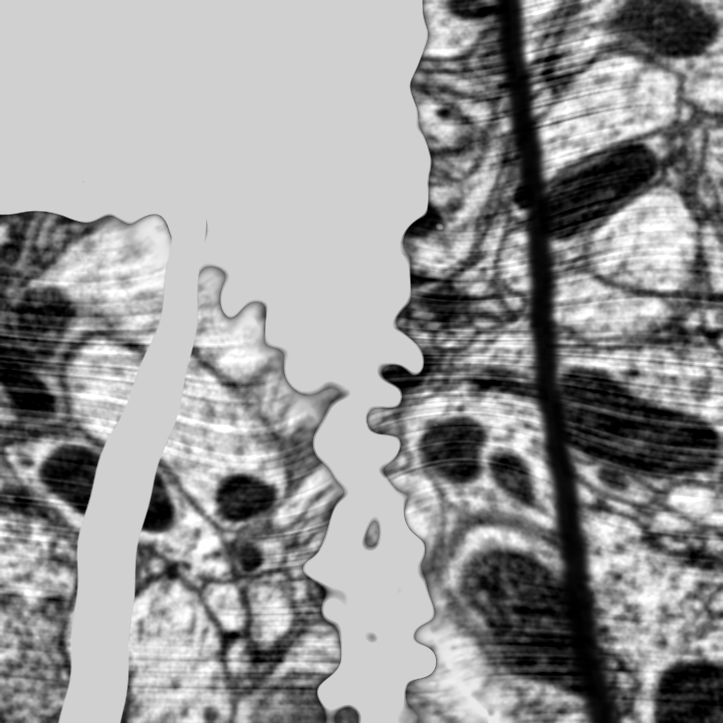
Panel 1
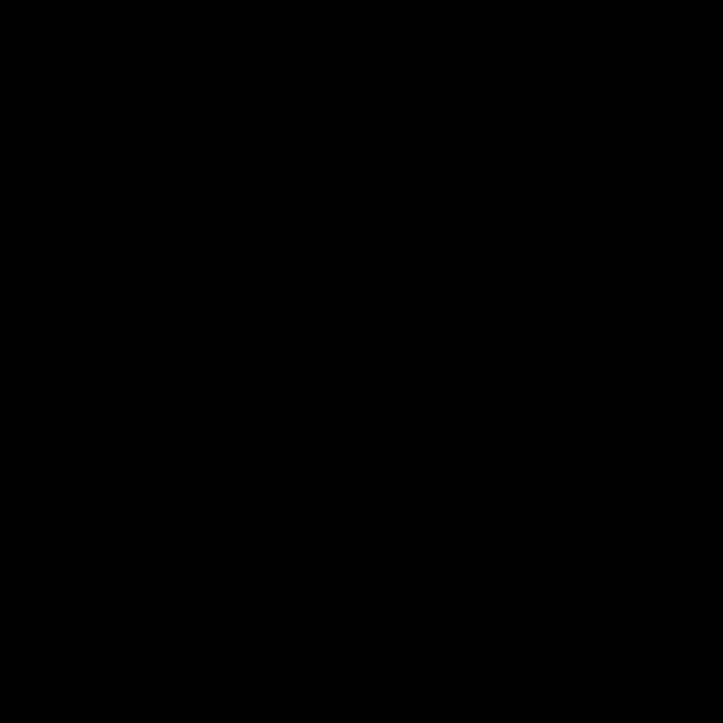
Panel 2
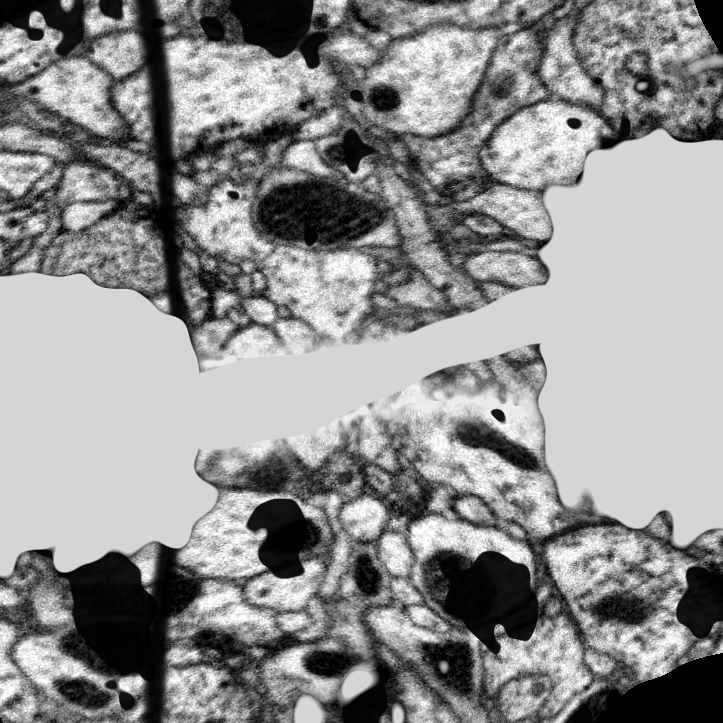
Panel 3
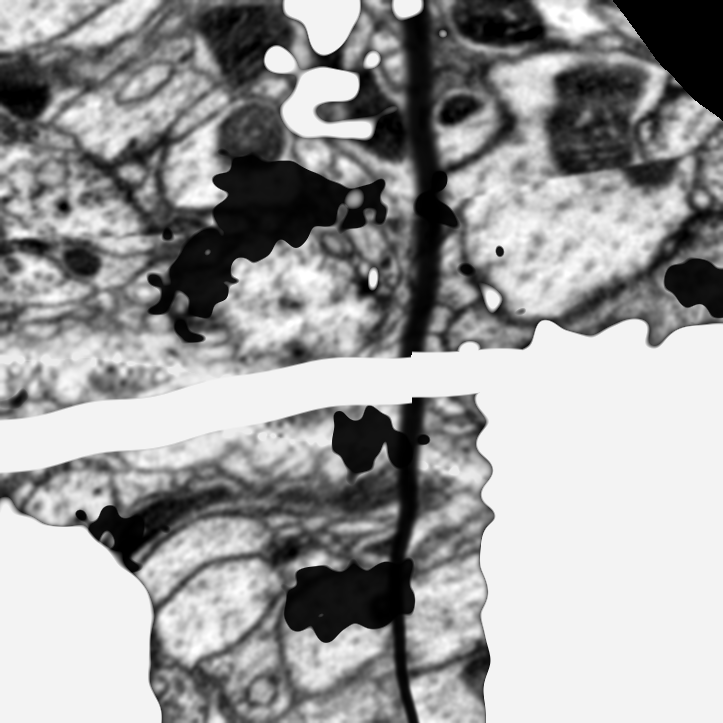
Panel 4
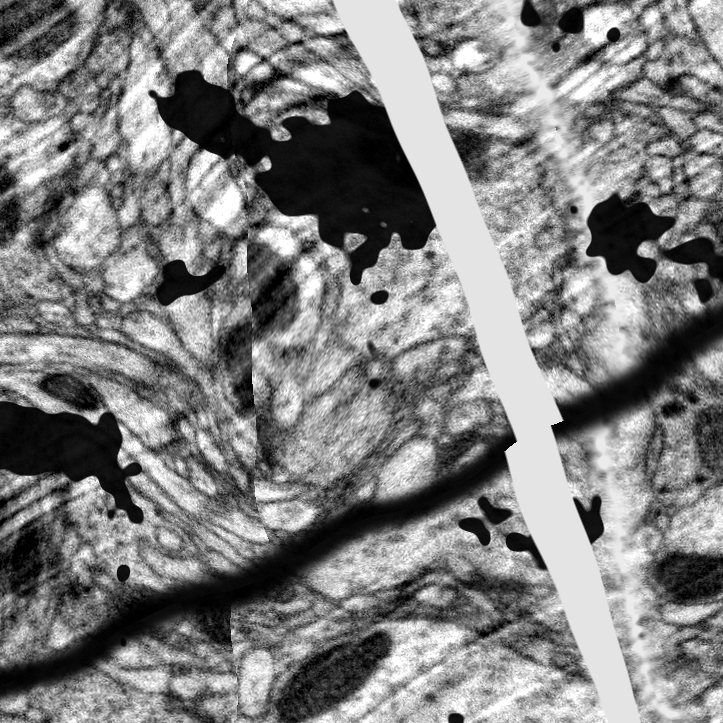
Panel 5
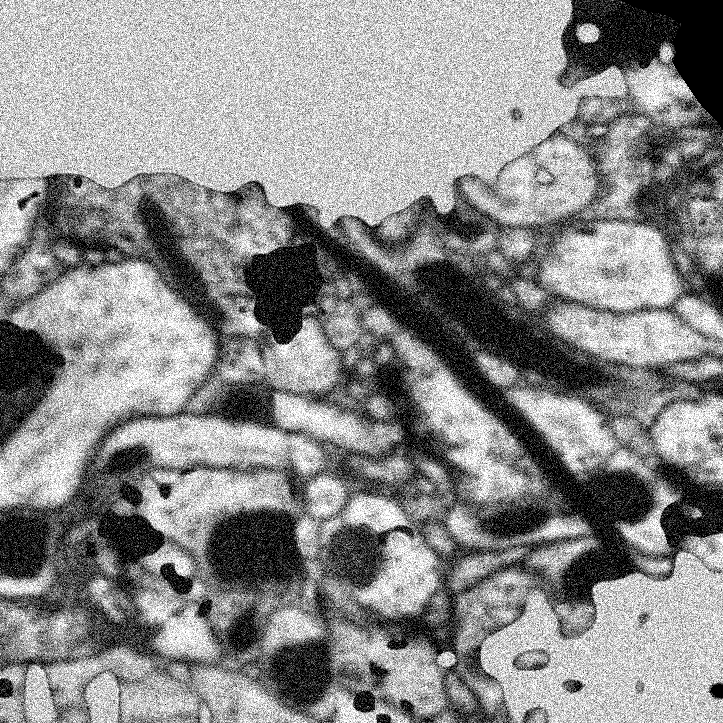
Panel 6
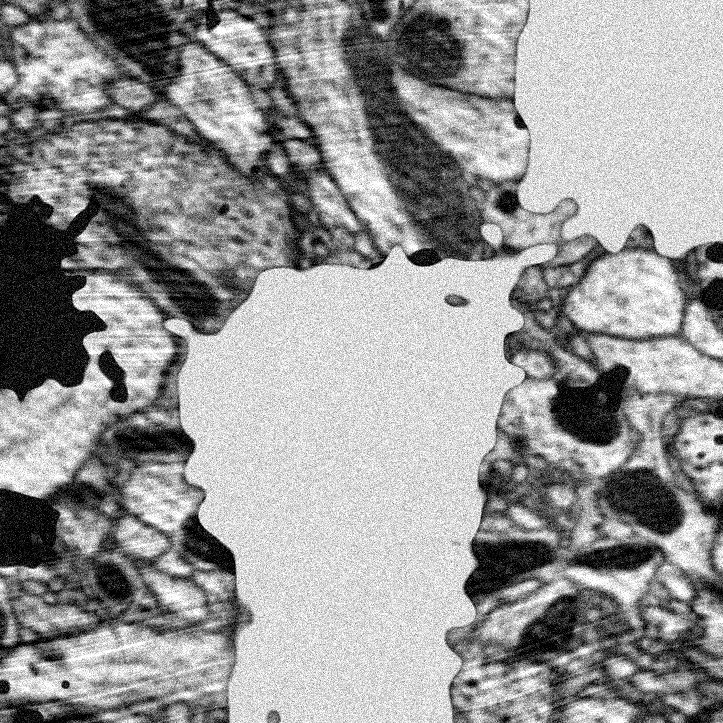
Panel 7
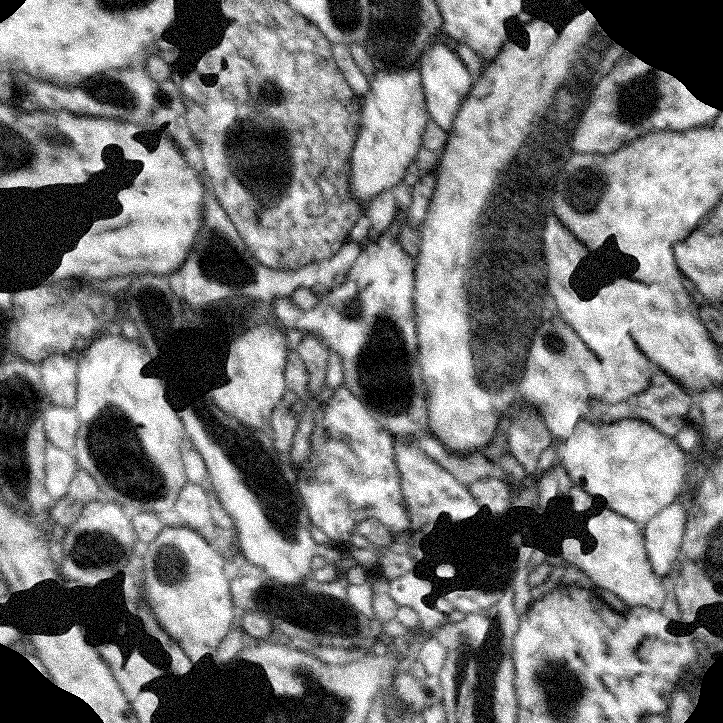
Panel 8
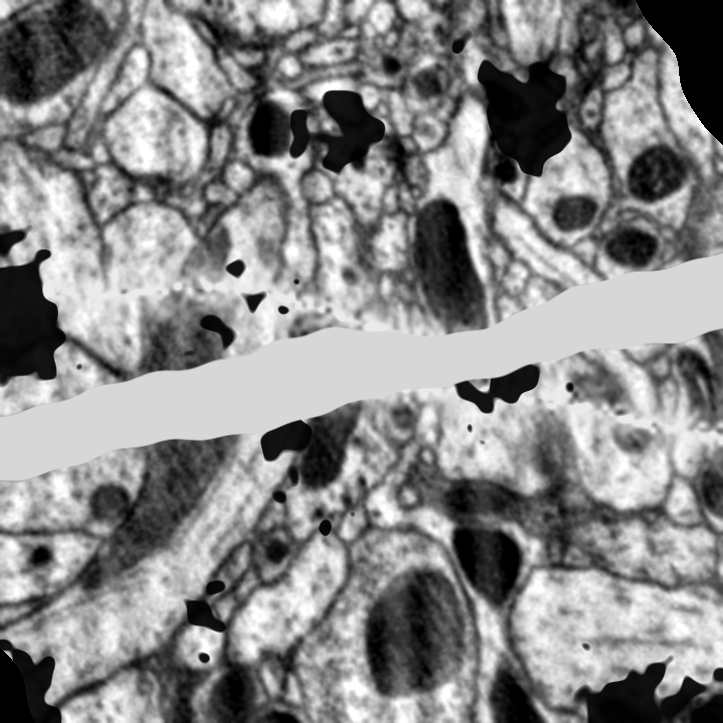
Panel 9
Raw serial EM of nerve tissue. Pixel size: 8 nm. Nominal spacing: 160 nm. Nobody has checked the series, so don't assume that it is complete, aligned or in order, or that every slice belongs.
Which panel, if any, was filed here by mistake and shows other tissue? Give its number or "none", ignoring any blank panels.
5

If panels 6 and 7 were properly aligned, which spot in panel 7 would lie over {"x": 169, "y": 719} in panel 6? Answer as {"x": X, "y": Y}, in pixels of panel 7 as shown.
{"x": 163, "y": 678}

